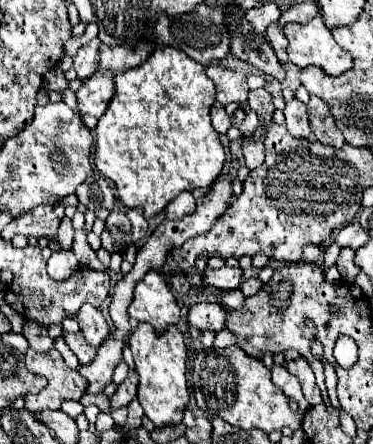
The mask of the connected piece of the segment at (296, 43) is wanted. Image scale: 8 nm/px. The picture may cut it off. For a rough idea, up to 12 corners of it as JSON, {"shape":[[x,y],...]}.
{"shape":[[321,16],[291,22],[283,32],[289,60],[331,76],[353,68]]}

